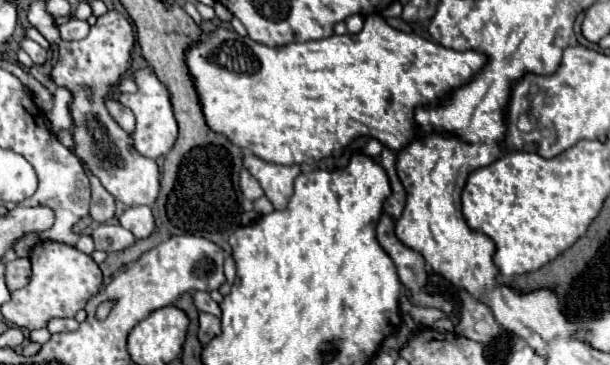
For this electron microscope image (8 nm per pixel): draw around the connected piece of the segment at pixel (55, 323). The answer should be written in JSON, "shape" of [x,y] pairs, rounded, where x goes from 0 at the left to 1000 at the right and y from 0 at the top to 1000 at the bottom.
{"shape":[[[89,871],[85,882],[79,882],[79,910],[92,915],[92,910],[111,910],[111,904],[125,904],[128,899],[128,882],[121,871]]]}

